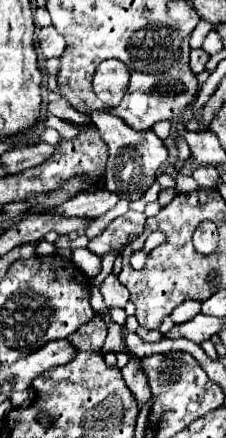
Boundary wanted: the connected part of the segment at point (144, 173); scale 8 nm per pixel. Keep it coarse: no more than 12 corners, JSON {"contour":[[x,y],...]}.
{"contour":[[94,111],[108,145],[104,189],[128,201],[156,181],[168,151],[152,129]]}

